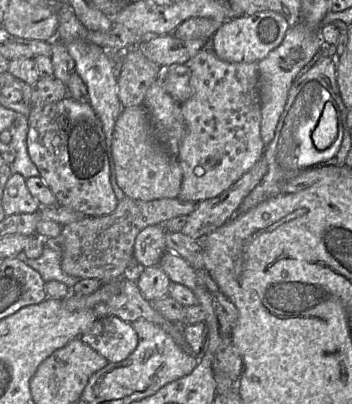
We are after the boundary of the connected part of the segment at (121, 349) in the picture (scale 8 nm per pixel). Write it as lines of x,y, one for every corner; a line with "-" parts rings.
116,316
98,318
80,338
113,363
126,359
138,345
138,335
132,324

